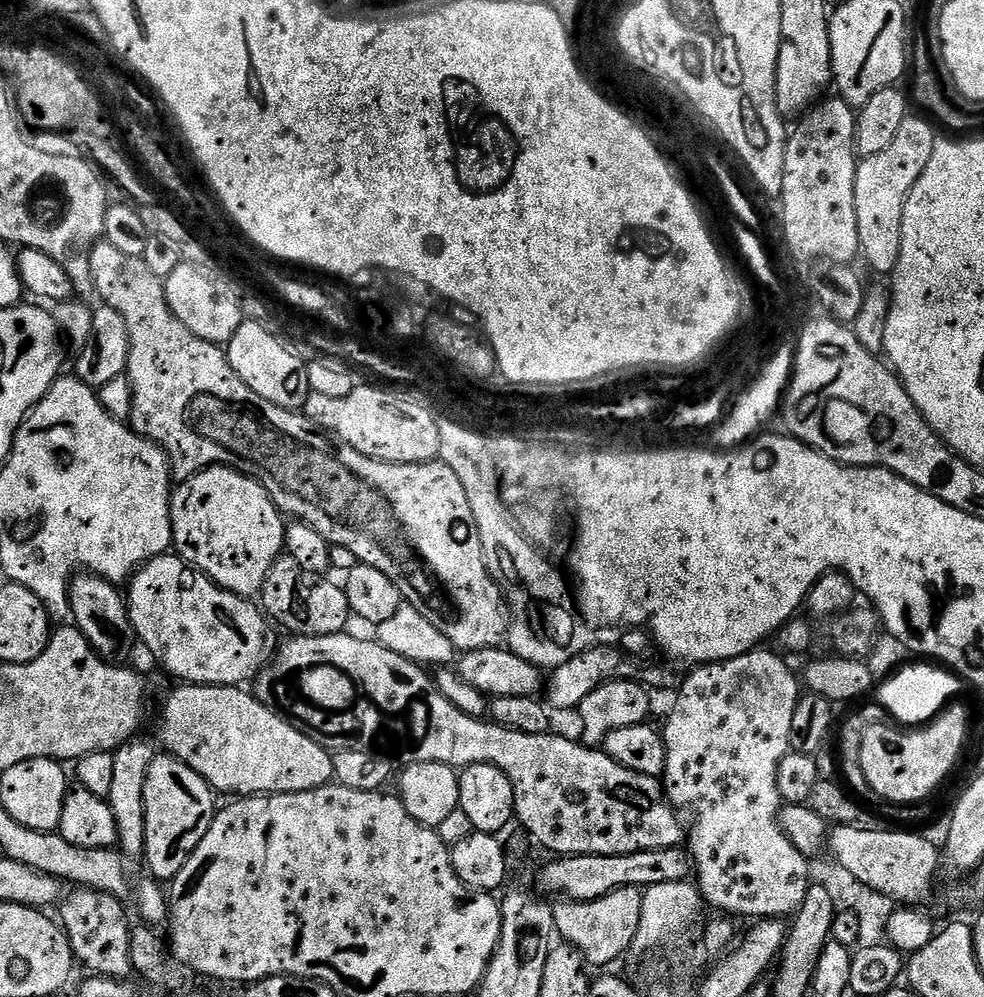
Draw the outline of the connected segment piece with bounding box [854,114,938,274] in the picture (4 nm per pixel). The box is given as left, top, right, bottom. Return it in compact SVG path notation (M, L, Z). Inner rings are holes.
M909 115L902 126L898 126L894 142L890 142L882 154L865 156L856 166L854 206L858 216L860 256L876 272L890 274L898 266L898 254L902 250L902 210L914 182L918 182L922 170L926 170L930 154L934 154L938 133L923 115L920 116Z

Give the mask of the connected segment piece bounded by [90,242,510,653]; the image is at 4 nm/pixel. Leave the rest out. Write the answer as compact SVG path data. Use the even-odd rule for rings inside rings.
M97 242L90 254L90 274L92 275L92 286L95 295L100 295L104 299L101 301L107 307L116 310L125 322L126 334L128 335L128 368L126 375L132 387L130 427L138 435L147 436L149 440L159 444L167 452L169 461L174 462L175 467L176 464L180 467L181 477L190 477L201 468L211 468L213 466L234 468L236 471L252 477L262 485L266 490L266 494L275 502L277 508L280 509L285 517L302 524L309 524L314 530L318 530L318 534L322 534L322 538L328 540L329 545L344 546L356 555L359 563L366 566L374 566L374 570L382 570L382 574L386 574L386 578L390 578L390 582L394 582L394 586L399 590L401 601L404 604L414 606L414 610L426 622L430 622L430 626L436 627L445 638L449 639L456 650L466 653L470 650L498 648L505 643L510 623L510 612L506 607L501 585L497 584L488 572L488 563L484 560L484 551L480 545L480 531L474 522L474 510L470 510L470 498L466 498L466 486L462 486L458 474L454 474L451 463L445 462L440 458L427 460L425 464L387 464L381 460L371 460L362 454L358 454L358 450L347 446L337 446L299 411L283 408L282 406L274 406L274 402L266 402L266 398L258 398L258 394L254 394L254 390L250 390L250 386L246 386L246 382L242 382L242 378L238 378L235 370L228 365L225 349L221 345L212 344L209 340L198 338L190 330L186 330L186 326L182 326L182 322L178 322L178 318L170 310L170 306L166 302L164 280L155 275L146 266L143 256L122 254L122 250L110 246L106 242Z

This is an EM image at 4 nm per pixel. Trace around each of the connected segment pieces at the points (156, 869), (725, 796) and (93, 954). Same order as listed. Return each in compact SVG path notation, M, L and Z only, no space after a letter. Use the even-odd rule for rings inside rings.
M171 754L157 755L150 762L144 787L146 802L146 846L143 859L160 882L170 882L186 866L190 854L206 838L218 811L213 789L190 766Z
M753 650L742 654L733 660L723 660L717 664L702 664L691 669L692 672L684 680L684 685L680 688L680 693L676 696L676 701L672 704L672 713L668 716L668 721L662 727L664 738L664 750L666 752L666 762L664 763L664 774L662 777L662 787L665 797L673 808L681 813L689 812L696 816L690 820L690 827L686 832L686 851L692 861L694 869L694 883L700 889L700 899L705 905L717 908L720 912L729 912L732 916L756 916L752 918L785 918L791 917L800 909L802 902L806 898L806 890L810 881L808 876L809 857L803 856L789 840L784 837L784 832L780 829L780 814L782 811L782 801L778 794L776 779L778 778L778 766L784 761L784 757L789 755L788 744L793 743L790 722L794 718L794 710L802 699L802 693L796 686L798 678L789 672L786 665L779 660L772 652L760 652L764 650Z
M76 888L59 901L59 923L72 947L73 957L89 969L91 975L110 980L127 981L133 975L130 962L130 934L128 912L121 901L105 892L95 892L89 888Z

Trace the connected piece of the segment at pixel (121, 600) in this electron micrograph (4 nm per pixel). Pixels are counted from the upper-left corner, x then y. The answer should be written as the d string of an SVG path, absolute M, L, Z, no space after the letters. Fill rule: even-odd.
M77 574L68 585L68 612L71 623L84 636L89 649L105 662L115 661L116 655L128 644L132 623L128 617L128 605L121 589L100 576Z

